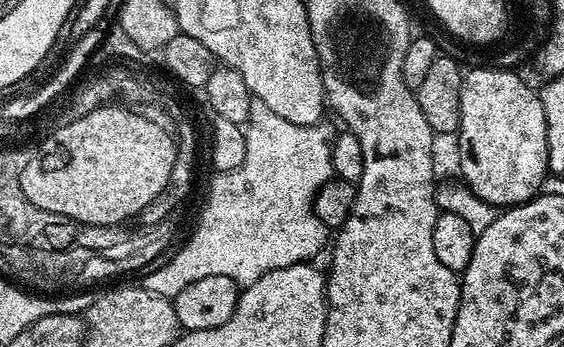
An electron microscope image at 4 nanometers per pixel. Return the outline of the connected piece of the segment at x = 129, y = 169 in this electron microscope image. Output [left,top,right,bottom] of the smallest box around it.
[20,103,177,226]

